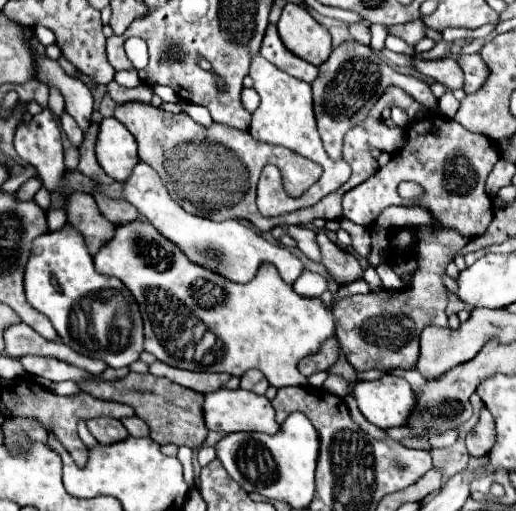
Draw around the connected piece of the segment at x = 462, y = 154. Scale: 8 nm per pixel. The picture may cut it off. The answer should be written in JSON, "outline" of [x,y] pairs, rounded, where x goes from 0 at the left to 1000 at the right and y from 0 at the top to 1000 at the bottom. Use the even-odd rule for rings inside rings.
{"outline":[[[831,221],[789,249],[785,288],[762,299],[758,315],[746,327],[738,327],[715,354],[665,382],[665,425],[680,429],[684,436],[719,444],[734,413],[754,401],[808,405],[812,397],[812,405],[824,405],[839,425],[839,440],[758,452],[754,479],[762,503],[785,503],[785,495],[797,495],[816,464],[831,460],[835,448],[882,448],[905,468],[932,464],[948,448],[959,421],[952,386],[940,378],[940,350],[963,315],[967,299],[955,272],[913,260],[886,245],[886,237],[874,237],[859,225]],[[777,354],[808,354],[828,374],[828,386],[820,386],[816,393],[777,389],[769,382],[769,362]]]}

